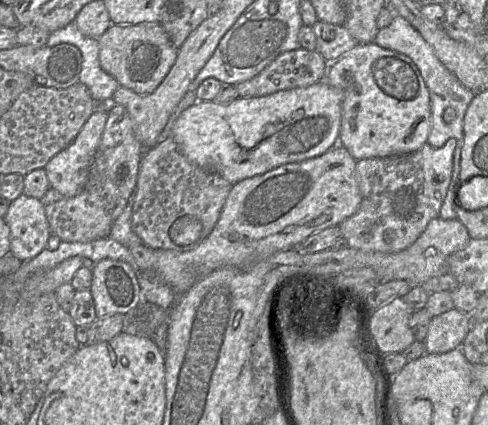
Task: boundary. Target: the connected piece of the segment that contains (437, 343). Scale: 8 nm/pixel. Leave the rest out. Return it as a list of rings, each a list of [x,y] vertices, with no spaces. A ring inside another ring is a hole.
[[[455,308],[433,317],[423,341],[427,353],[441,354],[461,348],[471,327],[470,316]]]

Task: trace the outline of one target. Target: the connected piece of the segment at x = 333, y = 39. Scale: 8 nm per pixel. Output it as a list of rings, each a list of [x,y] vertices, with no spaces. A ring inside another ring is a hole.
[[[317,21],[312,29],[316,35],[316,51],[329,63],[338,60],[358,43],[343,25]]]

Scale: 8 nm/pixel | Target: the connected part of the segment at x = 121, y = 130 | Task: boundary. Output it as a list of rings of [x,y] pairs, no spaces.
[[[115,105],[95,152],[84,189],[74,197],[65,197],[49,187],[40,199],[52,240],[58,242],[91,242],[109,237],[113,223],[126,207],[135,191],[138,168],[144,149],[137,140],[130,116],[122,105]]]

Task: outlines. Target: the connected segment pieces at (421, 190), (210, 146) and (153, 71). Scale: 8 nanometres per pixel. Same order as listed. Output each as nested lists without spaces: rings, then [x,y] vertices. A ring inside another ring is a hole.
[[[449,139],[442,148],[433,148],[426,143],[410,154],[358,160],[356,178],[362,201],[357,212],[338,225],[349,247],[366,252],[396,253],[411,246],[428,223],[440,215],[441,205],[451,182],[455,148],[456,140]]]
[[[323,80],[305,88],[281,90],[266,96],[239,97],[227,105],[197,101],[174,121],[170,136],[190,162],[235,184],[284,164],[321,156],[335,147],[339,142],[342,100],[342,92]]]
[[[159,22],[137,25],[112,24],[99,37],[99,62],[101,68],[114,77],[120,86],[136,94],[150,94],[156,90],[174,65],[178,48]]]

